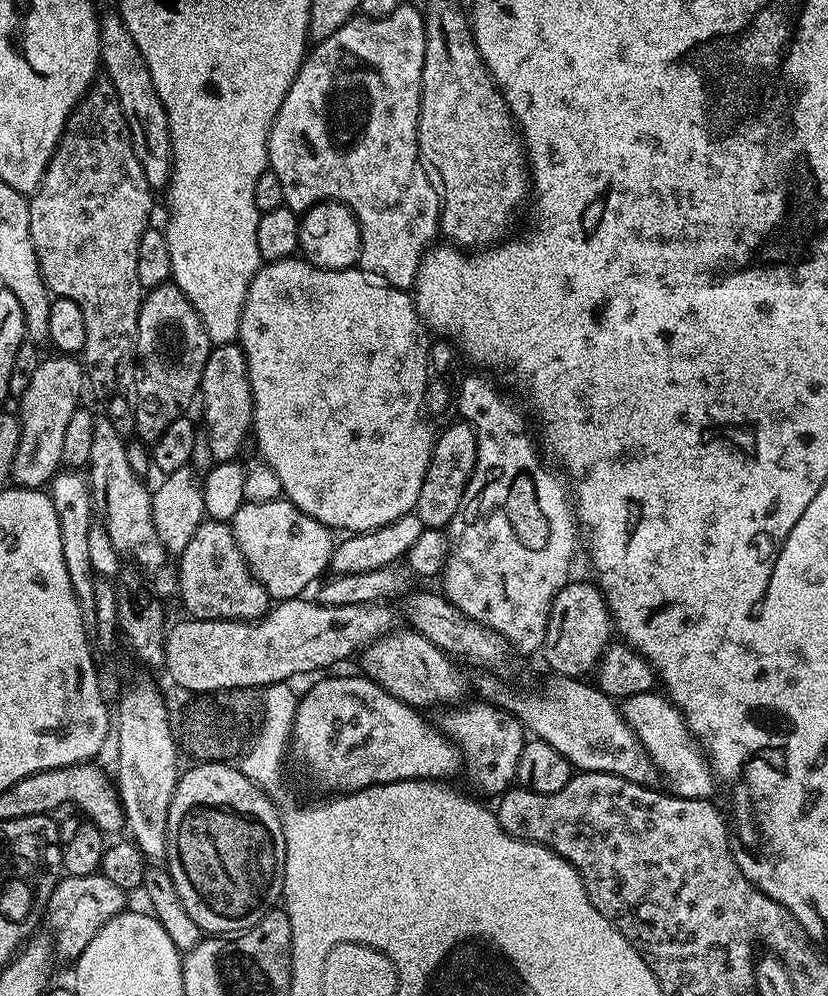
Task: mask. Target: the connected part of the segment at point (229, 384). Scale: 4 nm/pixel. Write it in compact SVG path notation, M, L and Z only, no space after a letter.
M239 343L217 344L209 351L202 378L199 399L204 399L202 426L208 431L210 449L216 462L235 461L244 439L252 432L252 387L248 377L248 360Z

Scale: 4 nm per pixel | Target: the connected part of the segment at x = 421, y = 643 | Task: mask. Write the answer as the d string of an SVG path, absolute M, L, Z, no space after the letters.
M393 630L363 649L363 656L363 675L411 708L425 710L435 704L456 706L465 699L464 676L456 669L457 661L422 634L411 630L404 633Z

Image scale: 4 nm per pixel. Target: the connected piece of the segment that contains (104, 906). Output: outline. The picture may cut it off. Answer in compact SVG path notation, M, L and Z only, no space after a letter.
M86 874L85 876L65 875L56 889L50 894L50 902L46 909L46 924L49 924L50 933L55 941L55 955L61 960L74 962L90 946L90 941L110 918L125 911L125 889L114 886L110 878L103 874Z

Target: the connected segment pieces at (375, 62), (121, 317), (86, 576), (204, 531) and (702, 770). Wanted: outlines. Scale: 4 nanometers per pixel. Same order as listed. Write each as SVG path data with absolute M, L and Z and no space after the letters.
M401 2L389 16L372 19L363 14L357 14L347 20L330 38L319 41L305 56L286 98L282 98L282 106L274 118L274 126L270 130L268 139L268 166L271 172L278 174L278 182L282 182L284 207L297 214L305 213L318 203L336 201L344 204L356 216L360 228L361 248L359 267L367 272L369 277L383 282L389 288L411 289L416 282L418 266L424 253L437 239L440 222L440 196L434 190L430 178L424 172L420 162L418 138L418 114L420 113L420 91L422 90L422 66L426 54L426 34L424 33L424 14L419 7L408 2Z
M106 78L97 79L68 115L46 174L36 191L31 193L28 202L30 238L49 293L56 298L78 302L82 318L86 318L86 342L82 353L86 384L100 399L103 415L114 422L114 430L125 438L131 437L136 430L134 369L138 364L136 331L142 299L138 282L138 242L150 226L152 196L154 189L146 182L142 162L138 162L134 154L132 131L122 114L114 86Z
M62 470L52 478L48 493L54 502L55 512L58 514L59 528L62 534L62 554L66 559L66 570L70 576L75 597L78 598L79 609L82 612L82 624L88 637L94 638L98 632L98 622L95 613L93 584L96 575L90 562L90 545L88 543L89 531L94 526L94 501L91 487L81 473L74 470Z
M205 519L204 523L194 530L194 538L190 538L190 543L186 545L186 550L178 554L180 560L180 572L178 571L178 597L184 603L184 608L189 617L193 620L262 620L268 614L270 607L270 597L268 591L262 586L262 582L256 580L256 576L249 570L248 564L242 558L242 550L238 550L238 542L232 533L231 523L224 523L218 520Z
M653 690L623 697L622 713L630 730L634 730L634 734L655 762L657 773L669 784L667 787L671 795L687 800L706 800L713 795L714 773L700 745L696 743L695 736L688 729L684 713L673 706L667 695Z

